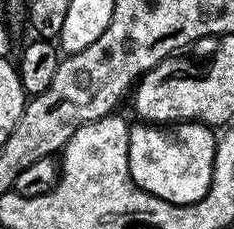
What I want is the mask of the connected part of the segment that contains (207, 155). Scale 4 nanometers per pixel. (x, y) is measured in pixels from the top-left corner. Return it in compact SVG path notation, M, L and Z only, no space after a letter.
M205 123L130 130L130 174L144 191L173 205L196 203L208 191L214 170L216 133Z

